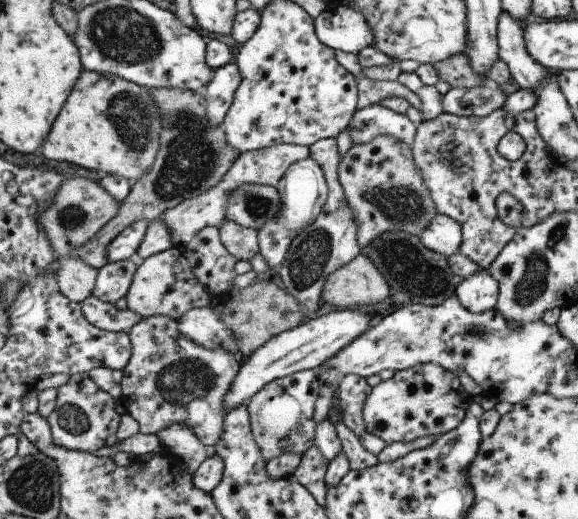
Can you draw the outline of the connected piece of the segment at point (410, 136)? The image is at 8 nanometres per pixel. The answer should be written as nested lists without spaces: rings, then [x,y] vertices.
[[[374,104],[365,109],[359,109],[350,126],[349,135],[353,146],[363,145],[381,135],[387,135],[401,141],[401,145],[410,147],[415,137],[417,124],[411,123],[404,114]]]

